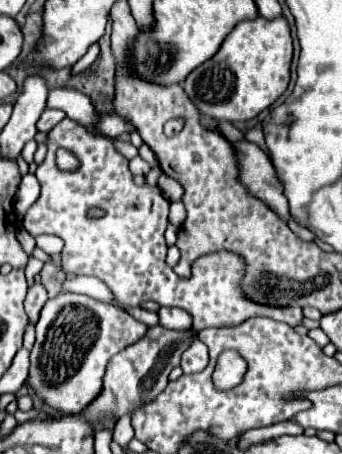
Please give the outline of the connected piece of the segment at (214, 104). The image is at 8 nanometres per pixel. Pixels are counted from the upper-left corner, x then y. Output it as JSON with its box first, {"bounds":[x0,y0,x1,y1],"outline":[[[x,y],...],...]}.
{"bounds":[184,16,292,122],"outline":[[[280,16],[276,20],[244,20],[226,36],[218,54],[200,64],[184,80],[184,92],[200,114],[218,122],[252,120],[270,108],[288,88],[292,62],[292,36],[288,22]]]}

